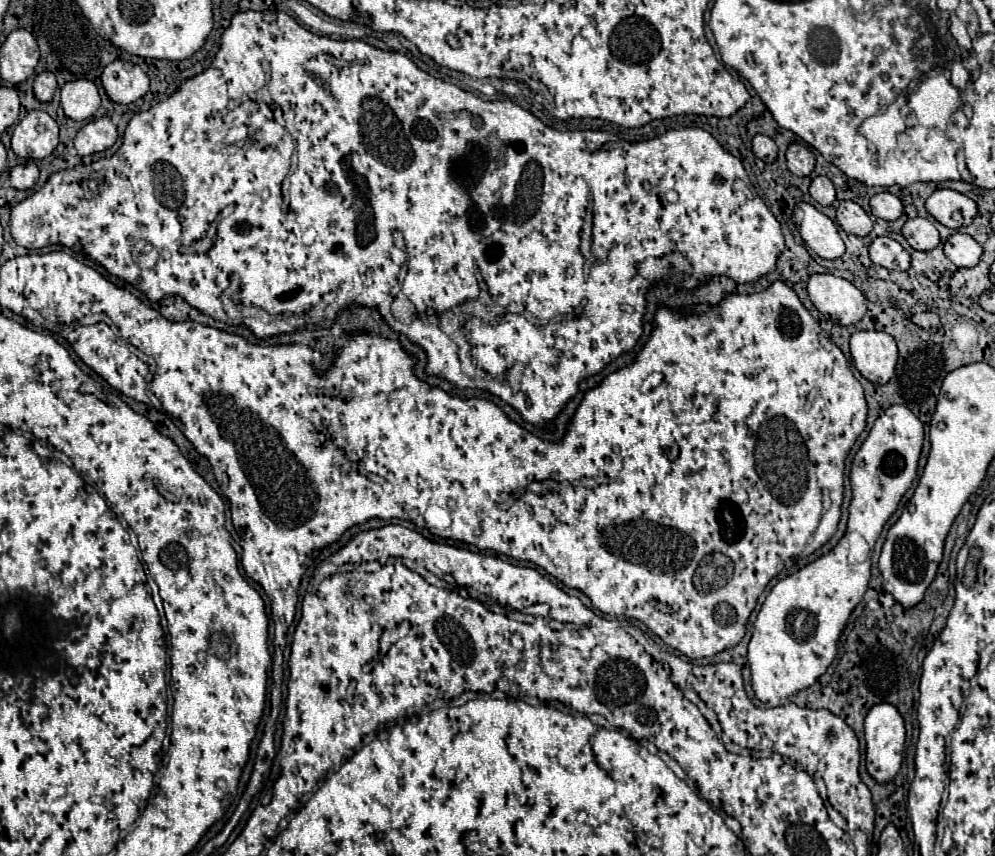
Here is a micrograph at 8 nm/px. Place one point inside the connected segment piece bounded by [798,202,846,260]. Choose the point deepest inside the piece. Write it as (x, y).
(821, 234)

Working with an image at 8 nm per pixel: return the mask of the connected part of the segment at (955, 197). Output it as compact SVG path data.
M936 190L926 200L926 210L948 228L962 228L972 224L974 216L978 214L978 206L966 194L956 190Z

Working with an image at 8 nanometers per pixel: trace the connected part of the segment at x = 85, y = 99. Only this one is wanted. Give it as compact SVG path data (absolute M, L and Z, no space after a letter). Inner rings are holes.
M74 80L62 86L60 90L60 106L64 114L72 120L88 120L100 106L98 88L90 80Z

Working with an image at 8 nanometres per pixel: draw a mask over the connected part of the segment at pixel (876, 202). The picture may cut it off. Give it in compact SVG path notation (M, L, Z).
M880 192L880 194L872 196L870 208L872 208L872 214L876 218L882 218L882 220L898 220L904 212L902 202L890 192Z

